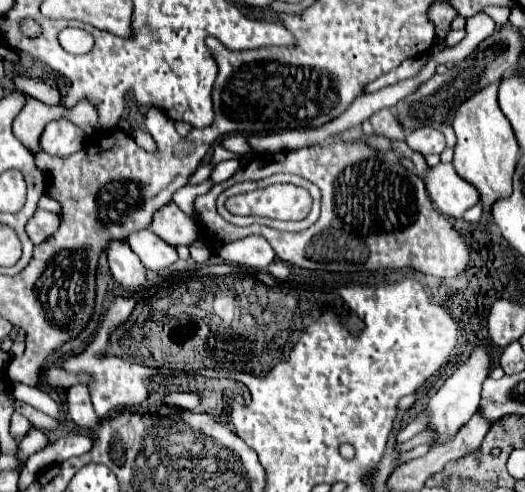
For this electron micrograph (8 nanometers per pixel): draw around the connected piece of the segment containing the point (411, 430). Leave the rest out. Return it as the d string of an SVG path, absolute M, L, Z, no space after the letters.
M424 410L419 413L412 422L398 433L396 441L398 443L406 442L412 439L416 434L422 432L426 428L428 418L428 411Z

